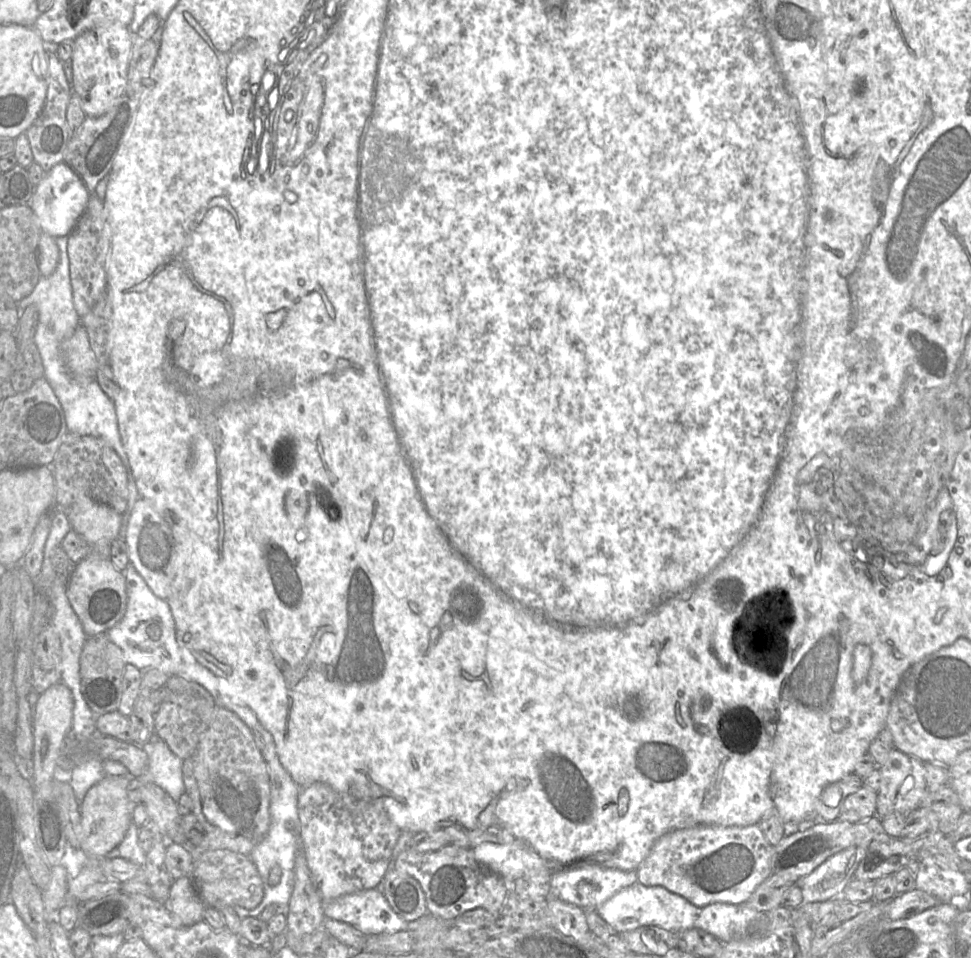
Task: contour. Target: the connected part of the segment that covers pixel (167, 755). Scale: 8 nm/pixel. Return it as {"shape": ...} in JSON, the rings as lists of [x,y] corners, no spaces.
{"shape":[[[155,734],[153,735],[153,744],[147,744],[145,746],[147,753],[148,753],[148,771],[146,774],[139,776],[139,777],[131,777],[136,778],[144,783],[153,782],[162,788],[174,801],[178,801],[181,795],[185,792],[185,786],[183,782],[183,775],[182,775],[182,763],[183,760],[177,757],[167,746],[167,744],[158,738]]]}

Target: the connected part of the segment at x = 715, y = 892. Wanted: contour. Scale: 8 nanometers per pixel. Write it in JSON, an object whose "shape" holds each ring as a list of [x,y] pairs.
{"shape":[[[757,824],[745,826],[698,825],[676,829],[660,836],[636,868],[637,882],[661,886],[697,907],[712,903],[741,904],[749,900],[756,888],[772,874],[774,847]]]}

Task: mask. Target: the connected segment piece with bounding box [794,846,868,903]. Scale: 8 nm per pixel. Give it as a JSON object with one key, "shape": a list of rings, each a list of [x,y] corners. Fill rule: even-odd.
{"shape":[[[862,846],[848,847],[829,857],[821,865],[819,865],[817,868],[812,870],[808,875],[803,877],[799,883],[794,883],[794,884],[799,884],[802,891],[804,902],[805,903],[822,902],[822,901],[828,901],[833,898],[841,898],[840,896],[845,886],[848,884],[848,882],[851,879],[853,879],[854,873],[861,860],[864,858],[867,849],[868,848],[864,848]]]}

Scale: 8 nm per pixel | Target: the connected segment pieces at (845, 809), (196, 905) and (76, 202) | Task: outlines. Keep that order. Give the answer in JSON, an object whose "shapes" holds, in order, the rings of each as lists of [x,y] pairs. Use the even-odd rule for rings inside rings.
{"shapes":[[[[862,786],[858,791],[846,796],[838,820],[851,823],[863,822],[876,813],[877,792]]],[[[191,876],[173,880],[170,896],[164,905],[184,926],[203,921],[207,907],[198,895]]],[[[60,162],[44,174],[41,182],[35,187],[28,205],[38,220],[41,231],[57,238],[71,233],[89,199],[90,191],[80,176],[65,162]]]]}

